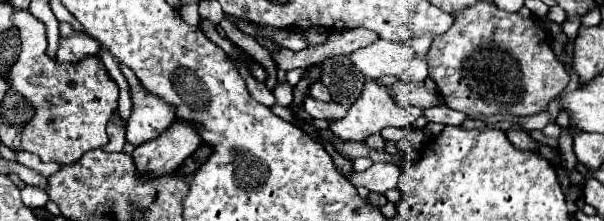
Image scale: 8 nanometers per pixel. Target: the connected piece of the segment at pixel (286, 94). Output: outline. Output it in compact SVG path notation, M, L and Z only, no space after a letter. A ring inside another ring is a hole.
M287 82L281 84L281 86L277 86L277 88L273 90L273 94L275 94L275 98L277 98L277 104L293 110L293 88L291 88Z

